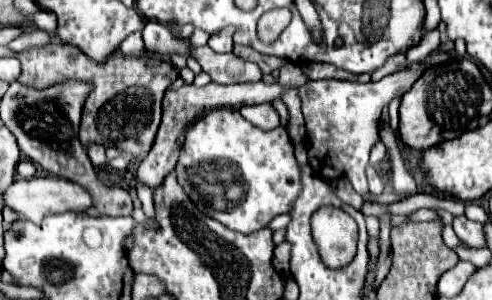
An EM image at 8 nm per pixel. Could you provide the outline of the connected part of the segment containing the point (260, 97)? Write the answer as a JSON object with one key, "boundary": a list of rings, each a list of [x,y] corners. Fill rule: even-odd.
{"boundary":[[[209,82],[203,88],[197,86],[181,86],[179,90],[167,90],[163,96],[163,120],[155,138],[155,144],[151,148],[151,152],[141,160],[139,168],[137,168],[137,180],[145,186],[149,186],[151,190],[155,190],[159,184],[163,184],[165,176],[169,172],[173,172],[177,158],[179,158],[179,148],[183,144],[183,136],[187,134],[187,128],[203,114],[207,114],[213,108],[233,108],[239,110],[241,106],[253,106],[253,104],[261,104],[261,102],[273,102],[275,98],[281,98],[283,92],[287,88],[281,84],[267,84],[267,82],[259,82],[259,84],[231,84],[231,86],[221,86],[215,82]]]}

